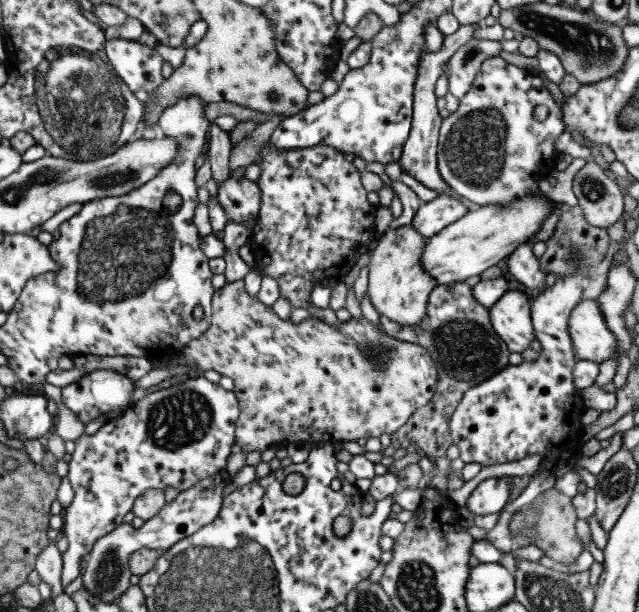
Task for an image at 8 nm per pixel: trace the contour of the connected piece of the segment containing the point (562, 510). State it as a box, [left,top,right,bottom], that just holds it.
[529,488,584,566]

